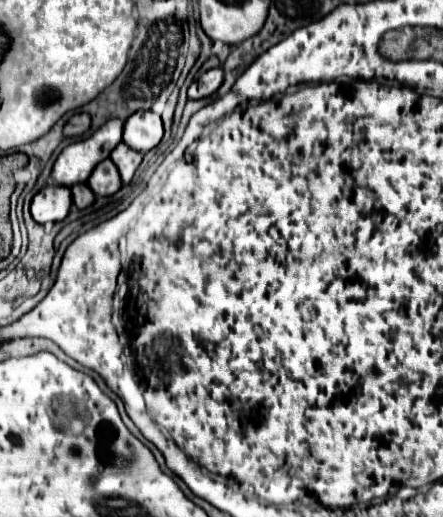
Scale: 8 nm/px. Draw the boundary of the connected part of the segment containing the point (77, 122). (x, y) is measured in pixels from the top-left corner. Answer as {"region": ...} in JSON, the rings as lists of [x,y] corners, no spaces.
{"region":[[[76,113],[70,117],[70,121],[64,127],[66,137],[78,137],[90,129],[90,115],[88,113]]]}

